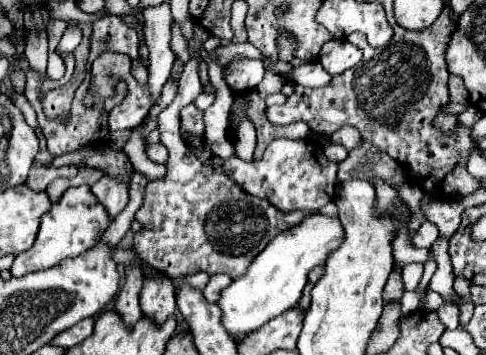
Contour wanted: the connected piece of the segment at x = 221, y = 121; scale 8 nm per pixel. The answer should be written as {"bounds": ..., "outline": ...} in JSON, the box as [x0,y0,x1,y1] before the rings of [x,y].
{"bounds":[201,48,234,159],"outline":[[[204,48],[201,49],[201,58],[208,63],[208,81],[214,87],[216,95],[216,101],[204,111],[204,123],[206,123],[204,137],[214,155],[218,155],[220,159],[228,159],[234,153],[234,147],[228,139],[228,113],[234,95],[224,81],[222,67],[216,65],[216,61],[211,59]]]}

